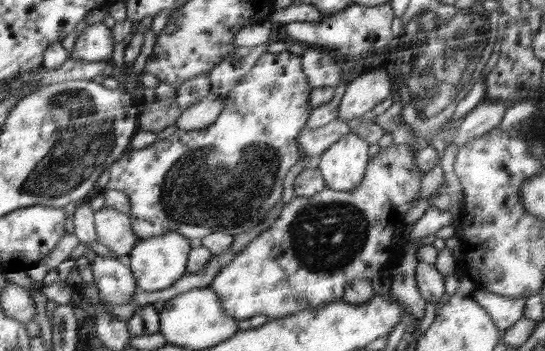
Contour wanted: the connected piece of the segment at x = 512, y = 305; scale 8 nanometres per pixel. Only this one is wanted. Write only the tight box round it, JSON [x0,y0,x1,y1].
[471,290,527,333]

